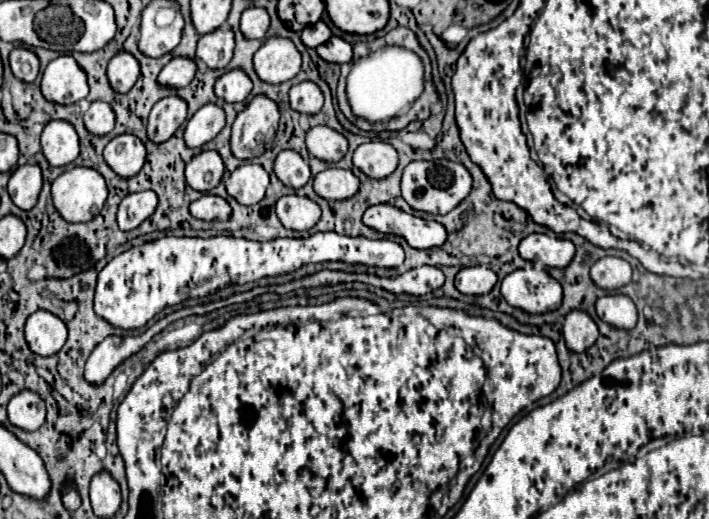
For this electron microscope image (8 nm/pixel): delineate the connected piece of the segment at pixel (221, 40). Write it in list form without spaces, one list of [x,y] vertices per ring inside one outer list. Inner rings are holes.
[[[216,28],[208,34],[204,34],[198,40],[196,58],[206,62],[208,68],[224,68],[234,52],[234,32],[232,28]]]

